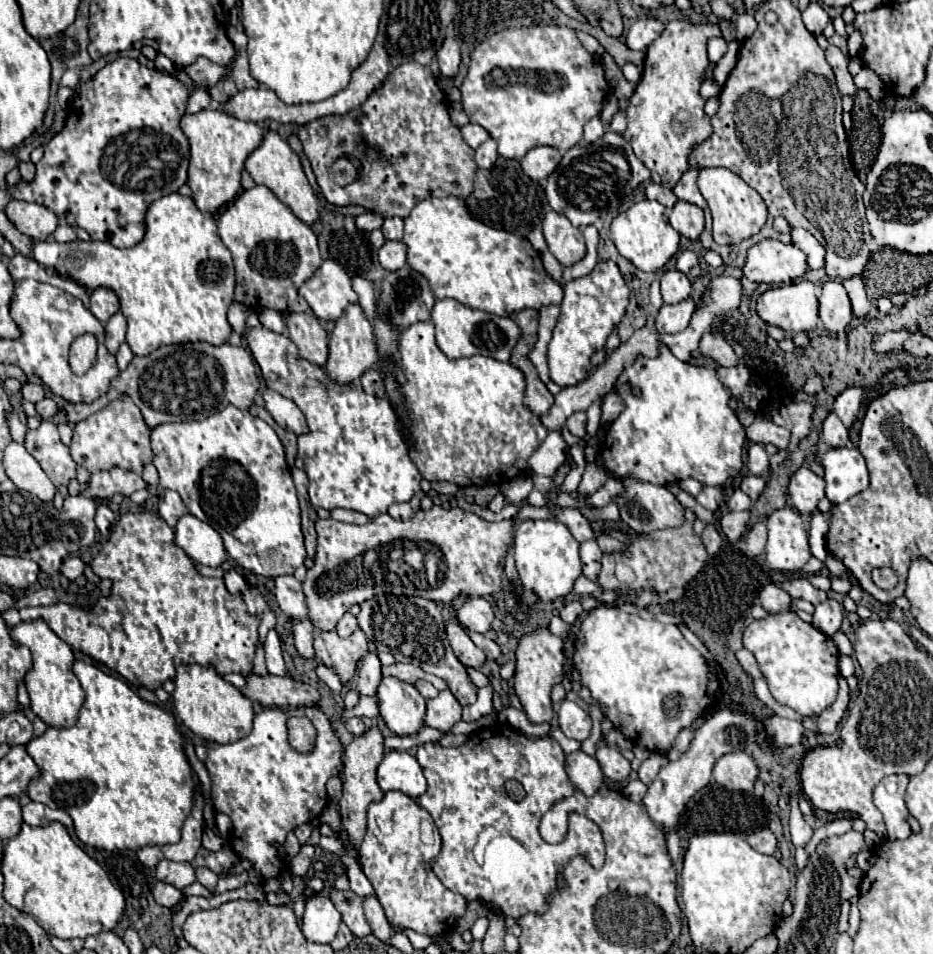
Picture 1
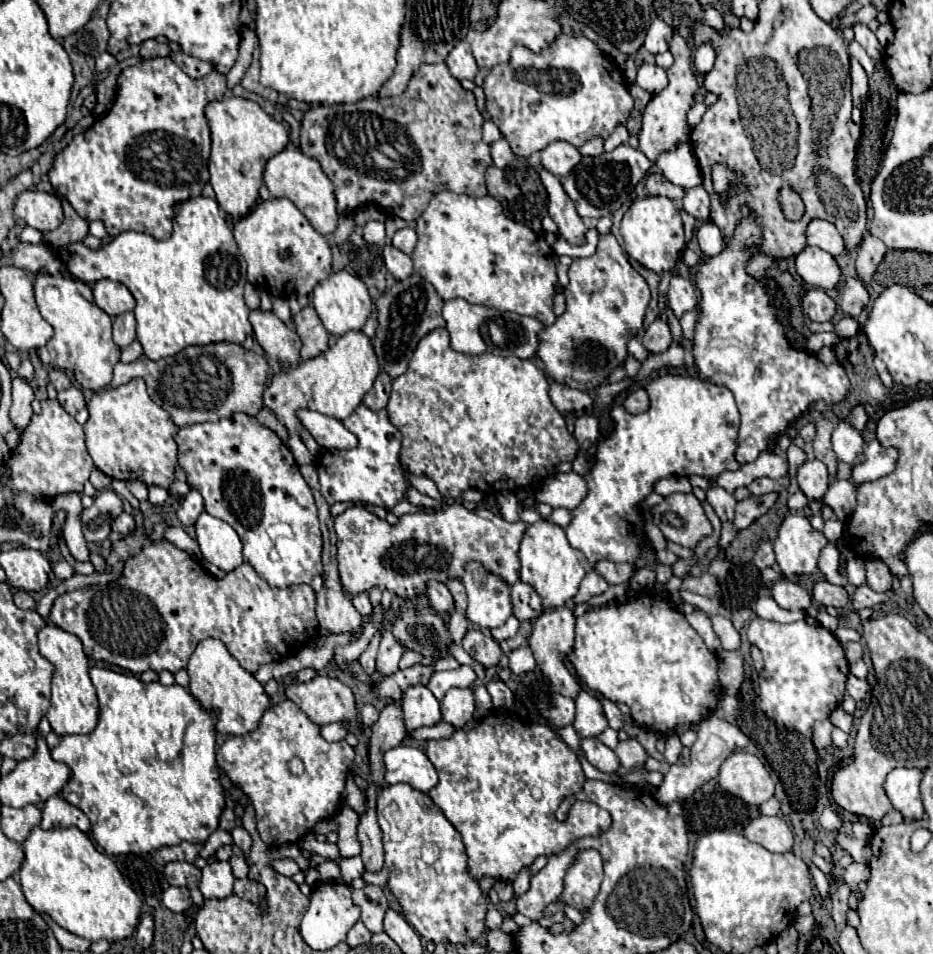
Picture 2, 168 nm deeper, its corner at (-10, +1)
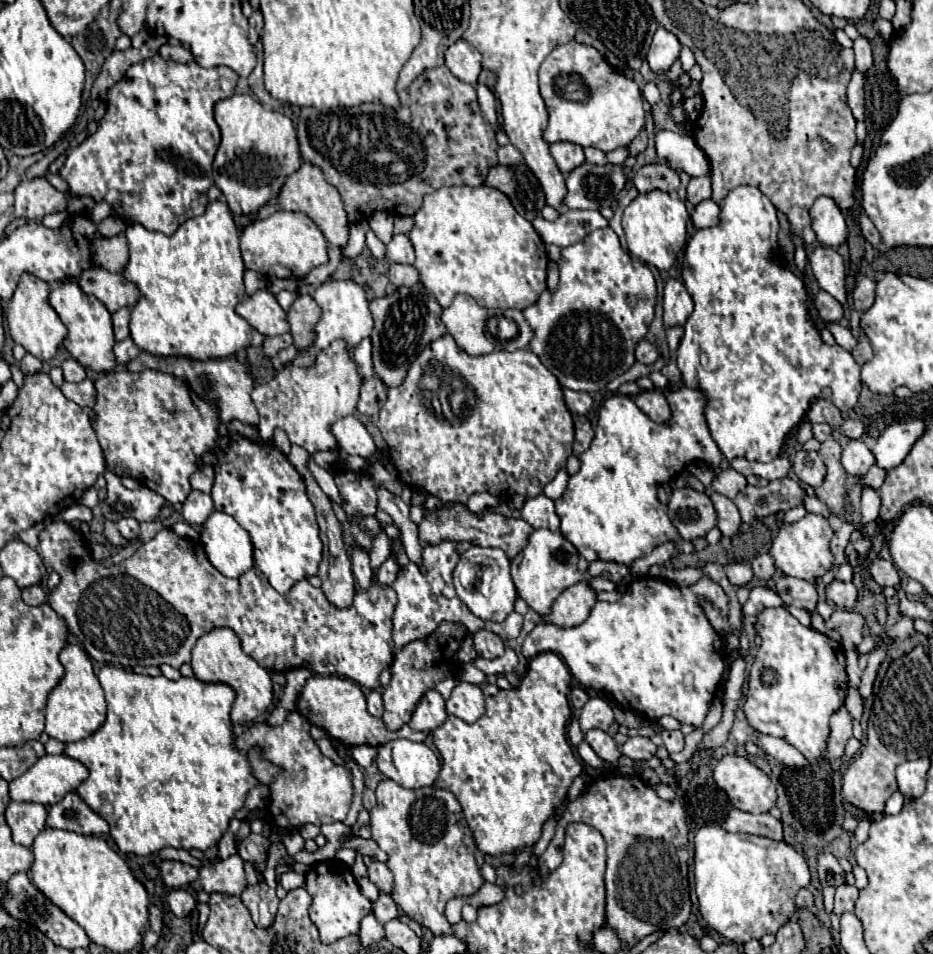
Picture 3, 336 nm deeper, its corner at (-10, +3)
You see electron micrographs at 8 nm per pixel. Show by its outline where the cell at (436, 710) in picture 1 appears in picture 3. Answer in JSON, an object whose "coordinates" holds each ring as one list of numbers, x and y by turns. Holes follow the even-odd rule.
{"coordinates":[[458,682,452,696,446,700,446,712,472,724,480,714,484,714,484,696,476,684]]}

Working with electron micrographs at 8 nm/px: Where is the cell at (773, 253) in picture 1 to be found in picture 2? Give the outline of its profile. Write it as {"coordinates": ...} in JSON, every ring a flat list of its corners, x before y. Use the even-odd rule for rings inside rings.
{"coordinates":[[804,248,796,258,794,258,796,272,800,278,816,288,824,290,834,290,840,284,840,266,836,264,834,256,824,252,822,248]]}

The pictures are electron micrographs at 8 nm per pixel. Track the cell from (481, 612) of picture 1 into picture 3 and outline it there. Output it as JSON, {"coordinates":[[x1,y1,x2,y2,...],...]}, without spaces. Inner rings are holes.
{"coordinates":[[472,546,460,556,460,562,454,570,454,586,460,600,482,620,504,622,508,614,514,610,514,602,518,598,516,586,510,578,510,560,500,548,480,548]]}

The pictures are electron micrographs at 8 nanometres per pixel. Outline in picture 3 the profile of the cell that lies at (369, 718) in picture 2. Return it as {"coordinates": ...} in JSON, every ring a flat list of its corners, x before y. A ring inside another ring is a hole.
{"coordinates":[[372,690,370,696,366,698,366,702,368,702,368,712,370,712,372,716,380,718,382,712,384,712,384,706,382,706,382,694,380,694,378,690]]}

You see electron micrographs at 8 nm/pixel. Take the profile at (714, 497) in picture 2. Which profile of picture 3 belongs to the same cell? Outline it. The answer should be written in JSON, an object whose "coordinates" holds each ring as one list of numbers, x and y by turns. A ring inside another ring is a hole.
{"coordinates":[[712,494,710,500,712,500,716,516,718,516,720,532,724,536,734,536,738,532,738,526,740,526,740,514,738,514,736,504,722,494]]}

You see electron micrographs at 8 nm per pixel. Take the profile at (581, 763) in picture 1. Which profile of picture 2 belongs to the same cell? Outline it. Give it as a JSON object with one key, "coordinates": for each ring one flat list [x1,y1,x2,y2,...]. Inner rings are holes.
{"coordinates":[[584,738,582,740,582,750,584,750,588,762,602,772,616,772,618,766,620,766,614,750,604,746,598,738]]}

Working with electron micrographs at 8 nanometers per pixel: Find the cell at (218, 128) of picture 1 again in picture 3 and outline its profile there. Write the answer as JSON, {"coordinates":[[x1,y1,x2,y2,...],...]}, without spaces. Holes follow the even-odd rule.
{"coordinates":[[234,94,226,100,216,102,214,118,222,132,222,142,214,158,214,184,222,190,232,214,256,214,260,206,276,198,280,186,284,184,284,178,288,178,292,170,300,168,302,158,298,150,296,130,294,126,290,126,290,118,262,108,262,104,252,94]]}

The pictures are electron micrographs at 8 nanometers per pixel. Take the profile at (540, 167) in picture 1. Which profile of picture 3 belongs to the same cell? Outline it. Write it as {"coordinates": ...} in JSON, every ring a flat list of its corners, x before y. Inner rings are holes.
{"coordinates":[[554,142,554,144,550,144,550,154,556,160,562,174,572,172,576,166,580,166,584,162,582,148,578,144,572,144,572,142]]}

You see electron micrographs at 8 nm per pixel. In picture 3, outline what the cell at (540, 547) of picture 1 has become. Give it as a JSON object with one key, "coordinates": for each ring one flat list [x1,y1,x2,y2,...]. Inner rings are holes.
{"coordinates":[[534,530,528,544,512,560,512,580,516,584,518,596,528,602,532,610,546,616,554,600,570,586,582,582,588,574,588,562,578,554,578,550,560,534,550,530]]}

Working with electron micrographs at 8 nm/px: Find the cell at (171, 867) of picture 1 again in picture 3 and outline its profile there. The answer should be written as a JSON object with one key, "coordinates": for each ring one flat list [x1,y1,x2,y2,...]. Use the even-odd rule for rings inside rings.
{"coordinates":[[164,860,160,866,160,874,168,888,184,888,184,886,190,886,198,878,196,868,184,862,176,862,176,860]]}

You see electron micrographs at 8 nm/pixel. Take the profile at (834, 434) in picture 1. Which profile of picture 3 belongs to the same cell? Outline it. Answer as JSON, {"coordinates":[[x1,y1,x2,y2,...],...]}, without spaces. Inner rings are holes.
{"coordinates":[[848,440,842,448,842,466,852,476,862,476,874,464,870,448,862,440]]}

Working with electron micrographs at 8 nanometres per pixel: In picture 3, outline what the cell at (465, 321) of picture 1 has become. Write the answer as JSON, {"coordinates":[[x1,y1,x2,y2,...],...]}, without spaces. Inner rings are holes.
{"coordinates":[[458,294,452,304,442,312,442,322,448,330,450,336,454,336,456,344,470,356,480,356,480,354,488,354,488,352,494,352,494,350,508,350,508,352,514,352,514,350,520,350,520,348,526,348,530,344,530,340,534,338,522,310,512,310,512,320,518,324,518,338,516,340,508,340,508,342,500,342,500,340,492,340,488,336,488,330,486,330,486,324,488,324,488,318,490,318,490,310,482,308,476,304,474,298,470,296,464,296,464,294]]}

